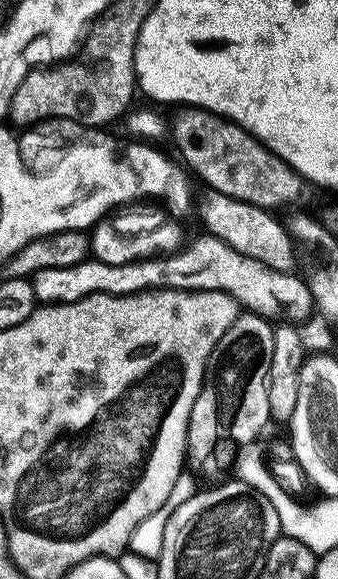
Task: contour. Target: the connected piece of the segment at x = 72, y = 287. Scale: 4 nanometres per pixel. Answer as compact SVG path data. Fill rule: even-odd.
M212 236L204 237L197 238L194 242L186 241L172 252L166 252L156 258L143 258L140 262L103 264L96 260L86 260L71 268L43 268L43 272L34 274L31 279L35 296L38 303L52 304L74 302L92 294L138 294L140 290L222 290L233 295L238 307L270 320L276 319L276 314L281 313L290 314L293 318L305 318L309 313L314 313L313 297L305 278L296 278L296 273L286 270L267 268L267 264L259 264L259 260L243 256L243 252L235 252L235 248L231 248L223 240Z

